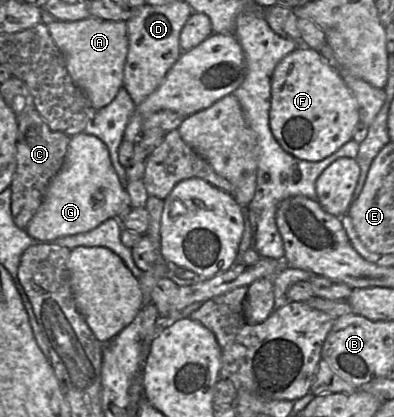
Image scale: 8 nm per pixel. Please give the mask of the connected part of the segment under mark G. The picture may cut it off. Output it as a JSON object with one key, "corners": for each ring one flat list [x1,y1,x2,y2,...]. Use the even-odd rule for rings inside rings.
{"corners":[[85,132,70,138,61,169,49,183,43,202,25,229,40,243,89,232,118,215,129,196,111,163,106,144]]}

